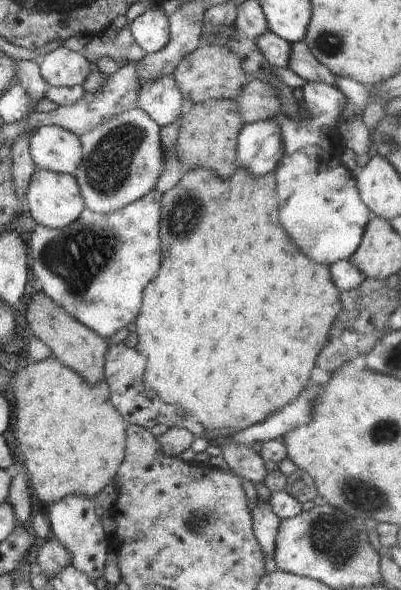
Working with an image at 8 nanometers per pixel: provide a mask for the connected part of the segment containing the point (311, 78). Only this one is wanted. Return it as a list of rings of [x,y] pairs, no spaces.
[[[304,40],[291,44],[287,67],[299,75],[303,83],[322,82],[335,86],[337,77],[314,57]]]

